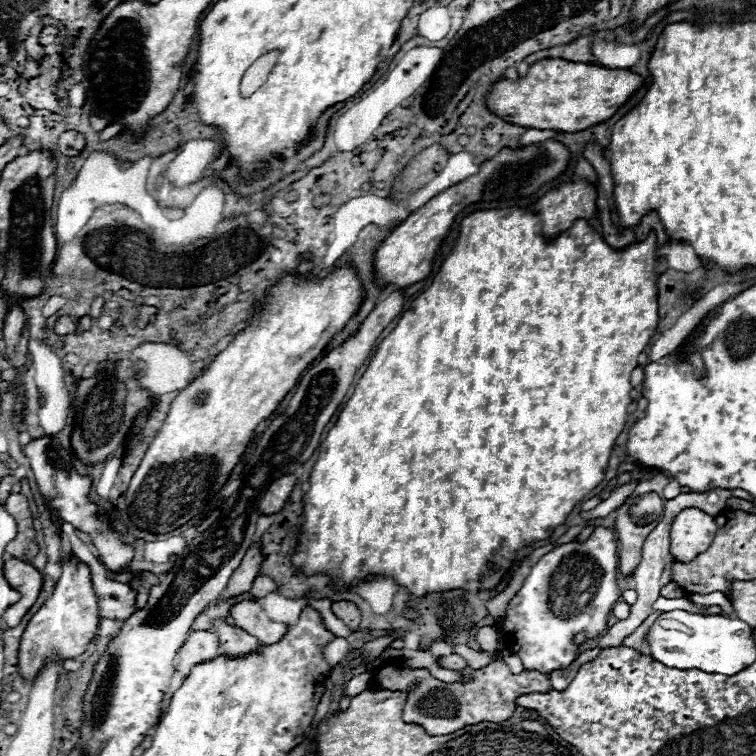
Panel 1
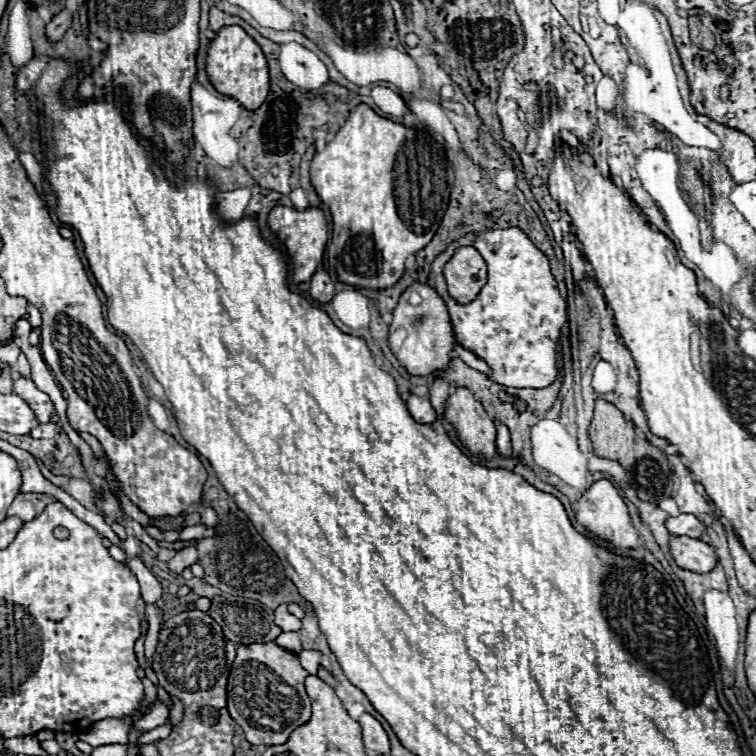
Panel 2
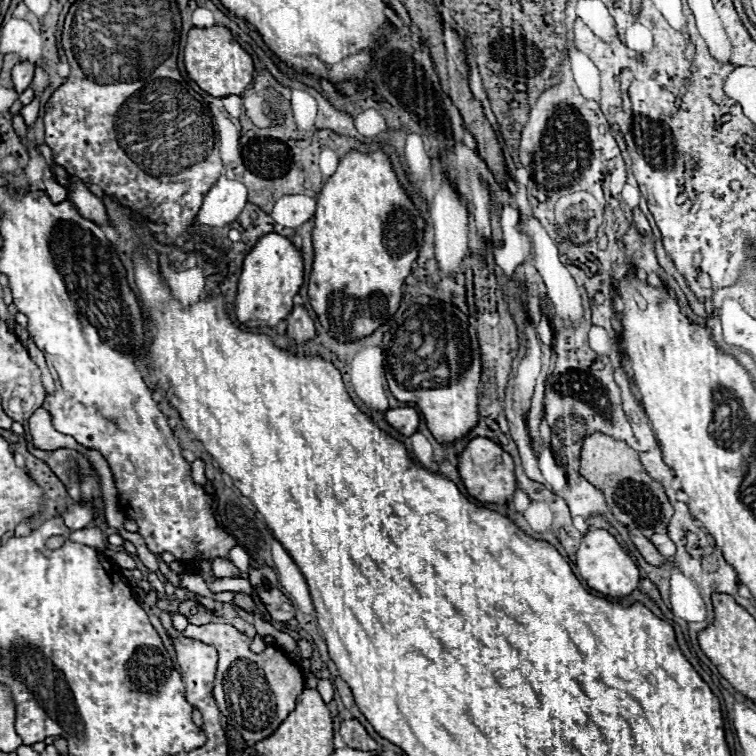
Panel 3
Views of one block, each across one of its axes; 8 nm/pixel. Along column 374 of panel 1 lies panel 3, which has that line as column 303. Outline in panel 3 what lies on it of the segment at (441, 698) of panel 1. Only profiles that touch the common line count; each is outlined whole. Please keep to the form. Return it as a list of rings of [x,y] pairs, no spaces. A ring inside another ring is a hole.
[[[188,624],[186,638],[206,642],[218,650],[218,670],[214,682],[214,698],[220,712],[232,722],[244,740],[260,742],[276,732],[282,720],[294,710],[296,698],[302,694],[304,674],[296,662],[292,662],[280,648],[268,644],[262,654],[250,650],[250,638],[240,634],[230,624]]]

